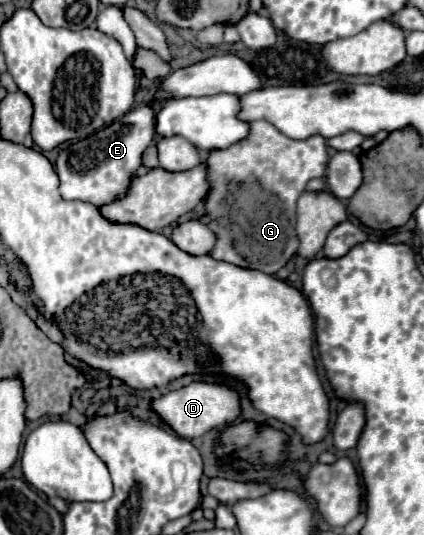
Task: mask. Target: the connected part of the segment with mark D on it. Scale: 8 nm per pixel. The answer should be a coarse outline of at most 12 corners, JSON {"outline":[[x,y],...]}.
{"outline":[[191,382],[151,402],[181,436],[197,438],[241,416],[239,392]]}

